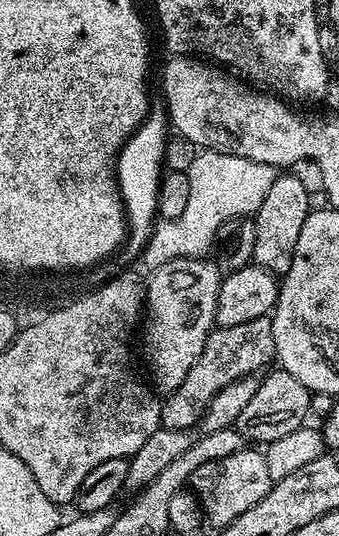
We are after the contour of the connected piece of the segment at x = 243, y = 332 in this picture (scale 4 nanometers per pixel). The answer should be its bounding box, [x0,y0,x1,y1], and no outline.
[162,315,275,431]

